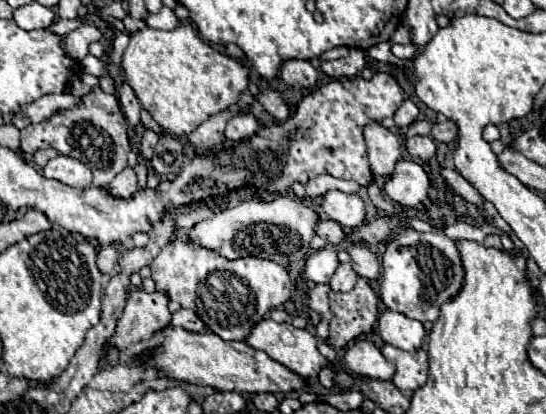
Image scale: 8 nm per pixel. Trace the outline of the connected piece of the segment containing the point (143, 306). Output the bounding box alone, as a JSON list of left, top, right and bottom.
[108,291,172,349]

